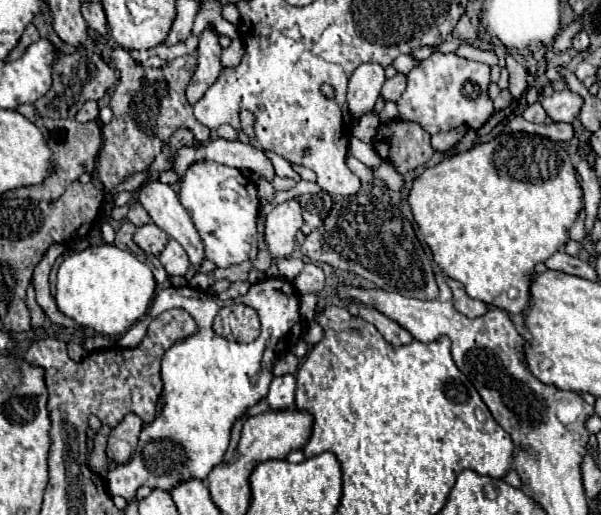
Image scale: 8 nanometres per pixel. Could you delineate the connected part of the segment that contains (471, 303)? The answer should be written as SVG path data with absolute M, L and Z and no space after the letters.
M446 278L446 284L448 284L450 290L452 290L454 308L456 308L460 314L464 314L464 316L468 316L468 318L476 318L476 316L486 314L486 310L488 310L486 304L480 302L480 300L470 298L468 294L464 296L464 288L462 288L460 282L456 282L456 280L452 280L452 278Z

